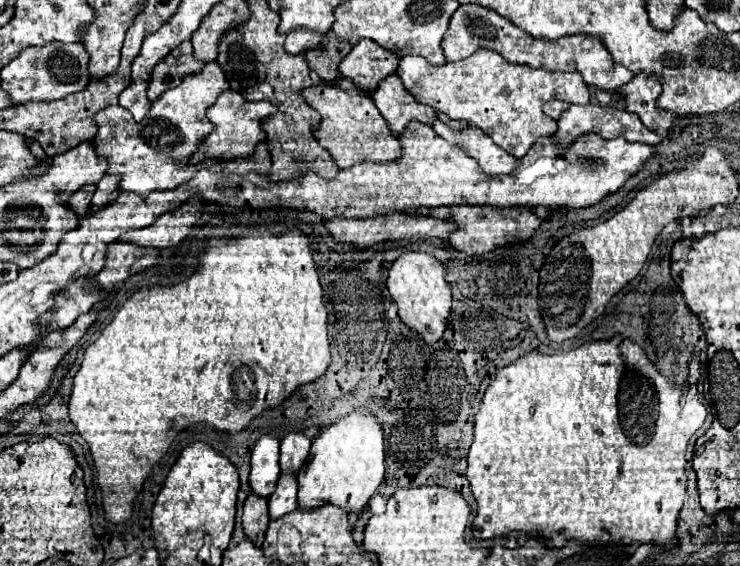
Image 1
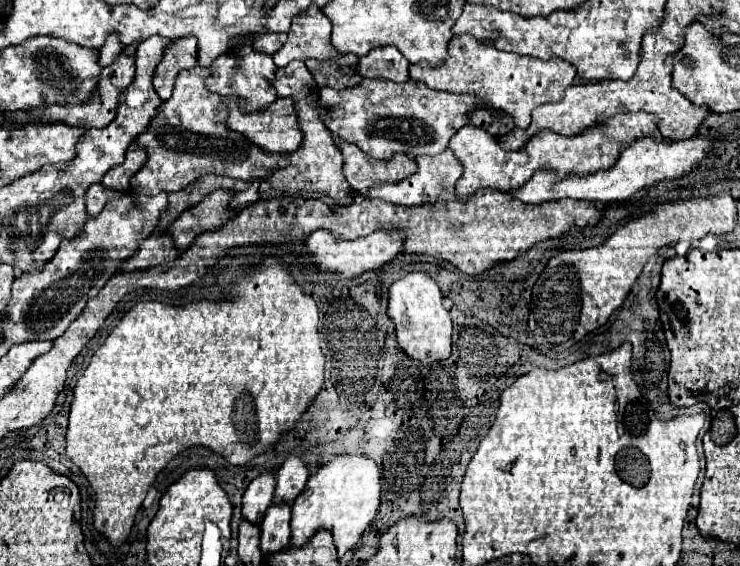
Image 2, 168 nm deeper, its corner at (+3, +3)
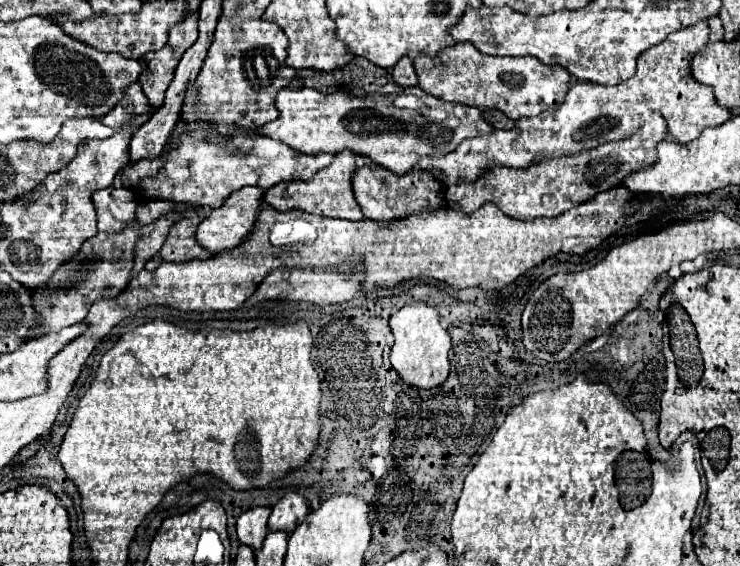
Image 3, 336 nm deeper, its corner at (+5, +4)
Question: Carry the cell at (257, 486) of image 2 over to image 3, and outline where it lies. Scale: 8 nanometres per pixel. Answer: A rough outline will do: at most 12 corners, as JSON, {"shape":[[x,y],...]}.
{"shape":[[252,508],[236,522],[240,544],[262,548],[270,508]]}

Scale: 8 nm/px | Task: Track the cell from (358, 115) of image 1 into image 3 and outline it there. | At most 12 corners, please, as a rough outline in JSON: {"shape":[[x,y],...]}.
{"shape":[[358,168],[354,196],[374,222],[438,212],[444,186],[422,170]]}

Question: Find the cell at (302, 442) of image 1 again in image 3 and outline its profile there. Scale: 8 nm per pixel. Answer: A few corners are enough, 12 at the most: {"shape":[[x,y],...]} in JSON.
{"shape":[[286,492],[272,508],[268,530],[292,534],[308,506],[298,492]]}

